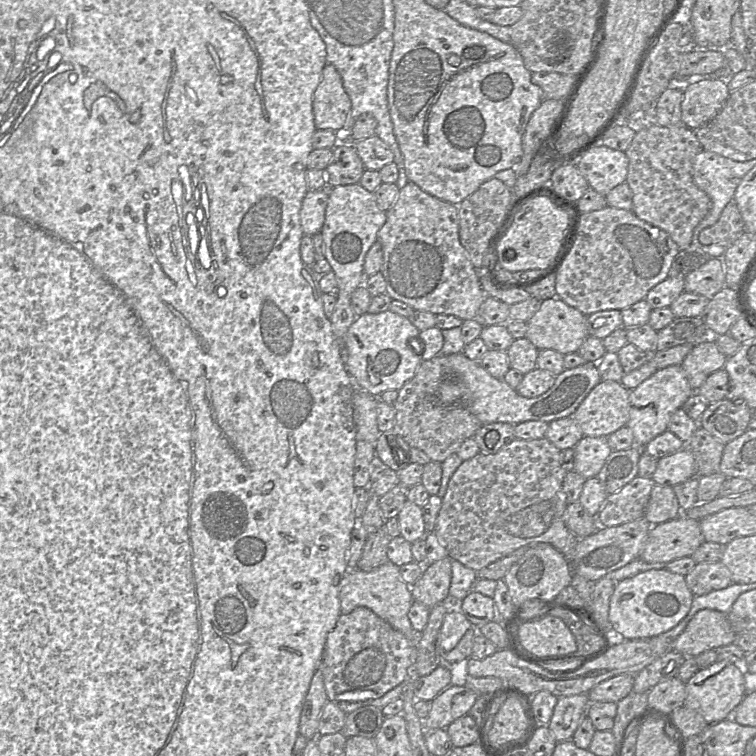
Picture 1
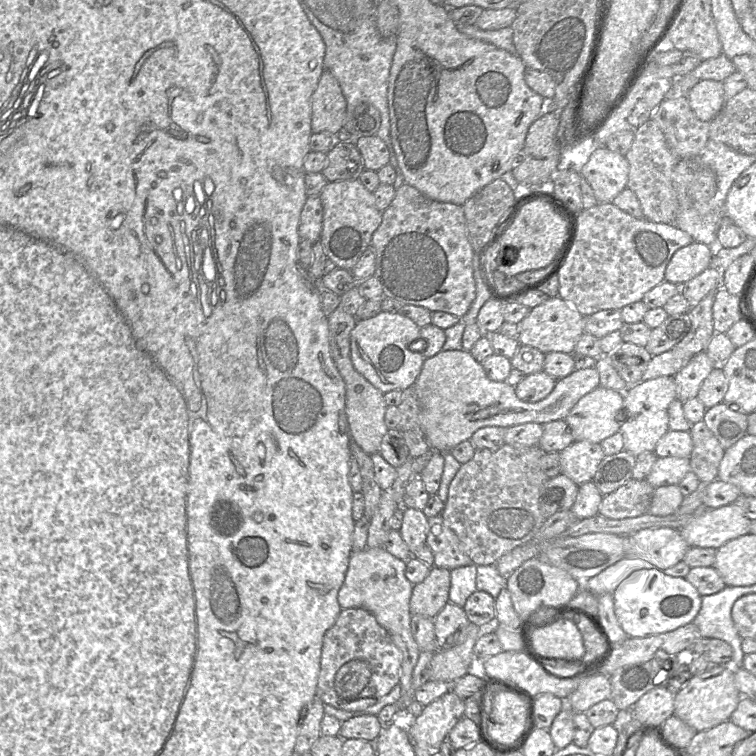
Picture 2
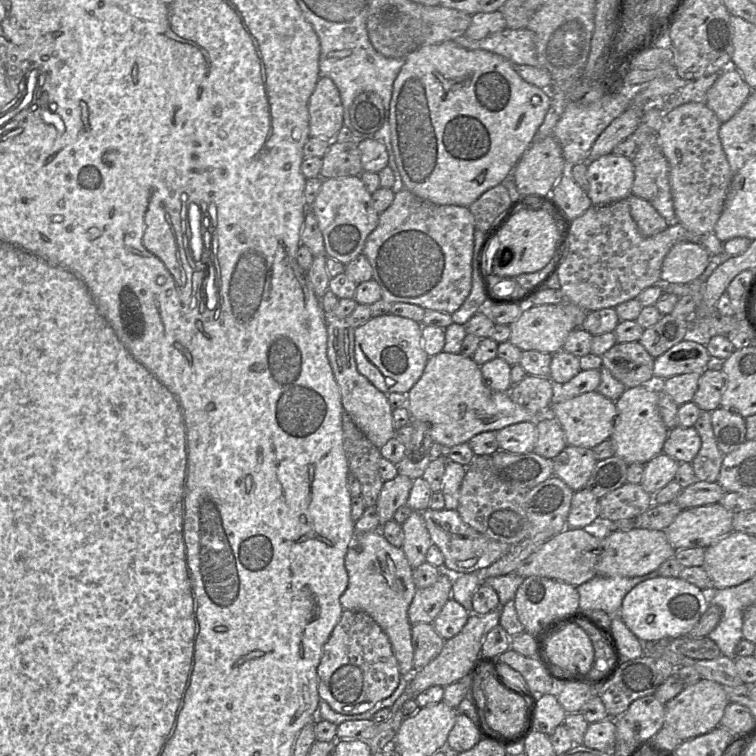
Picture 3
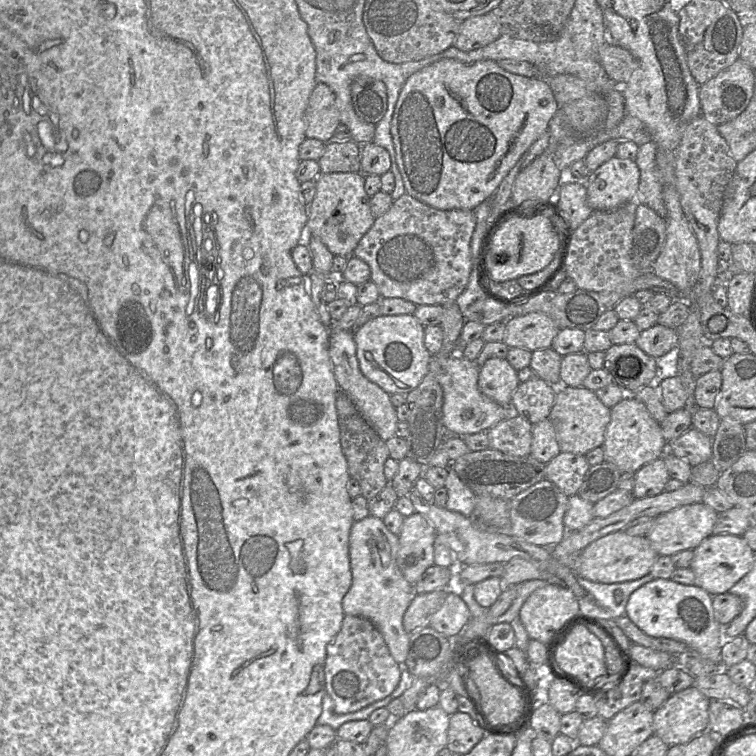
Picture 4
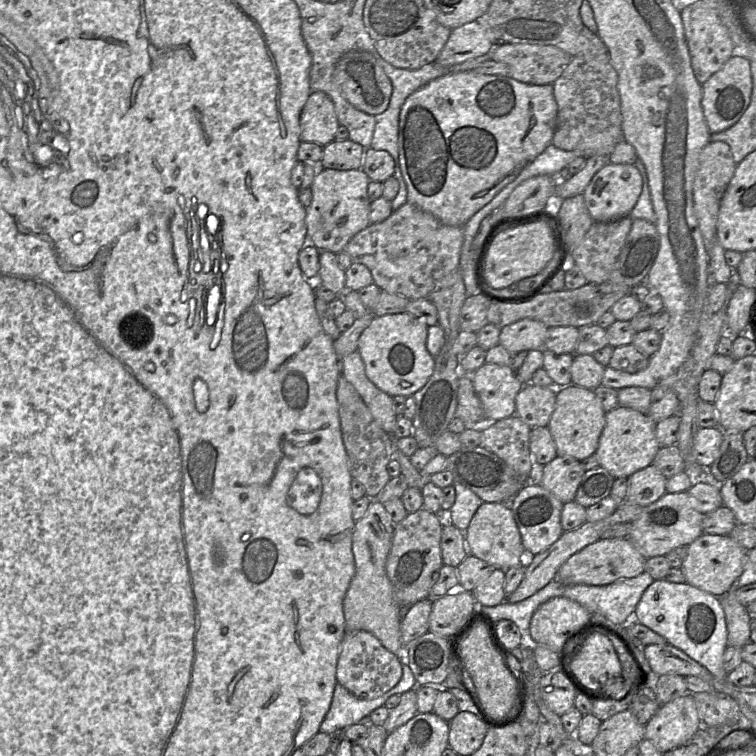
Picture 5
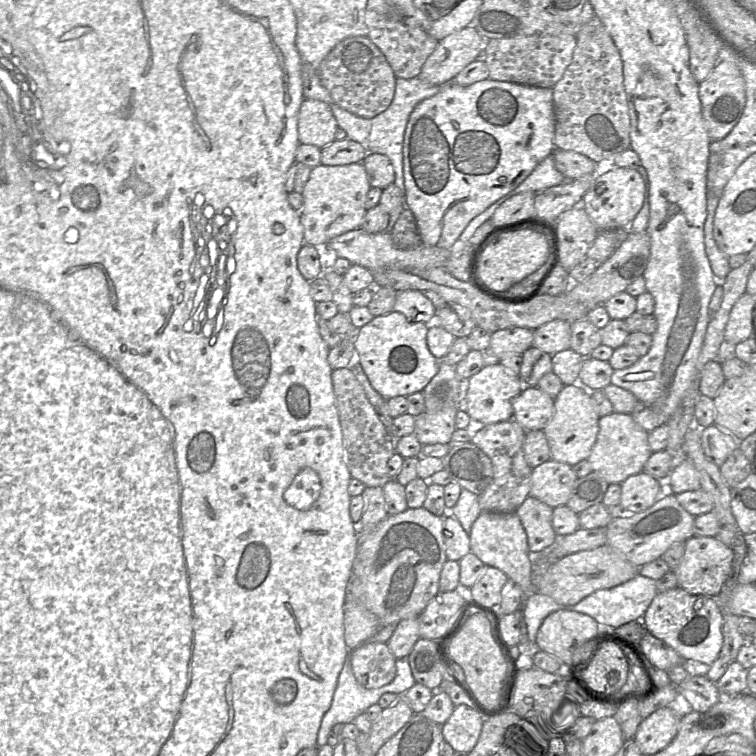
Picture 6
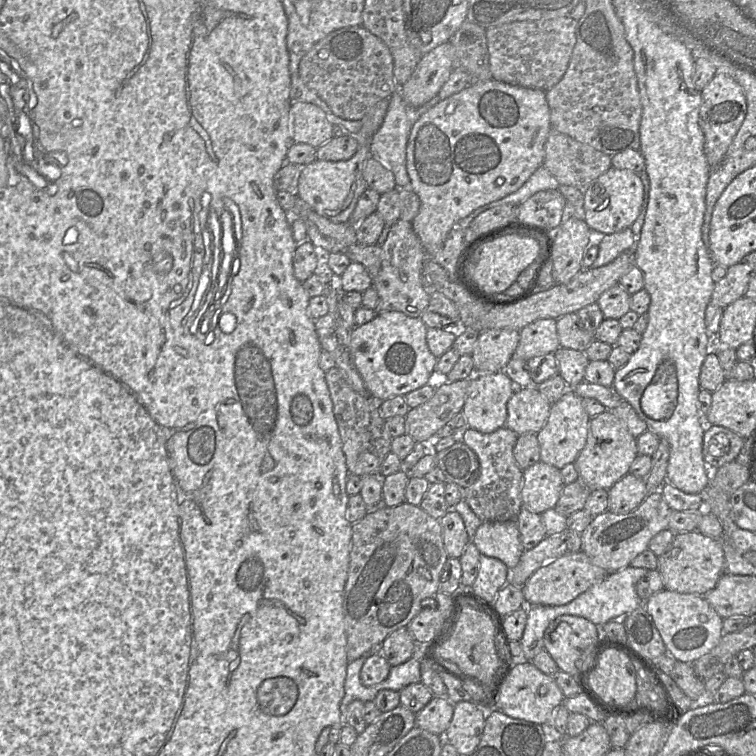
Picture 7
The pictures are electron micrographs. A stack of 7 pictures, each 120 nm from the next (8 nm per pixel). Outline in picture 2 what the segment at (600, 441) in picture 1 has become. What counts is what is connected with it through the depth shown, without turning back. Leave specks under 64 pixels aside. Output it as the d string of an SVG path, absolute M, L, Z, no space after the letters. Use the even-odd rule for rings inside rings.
M573 441L559 454L562 474L578 486L592 481L605 457L601 444L589 441Z

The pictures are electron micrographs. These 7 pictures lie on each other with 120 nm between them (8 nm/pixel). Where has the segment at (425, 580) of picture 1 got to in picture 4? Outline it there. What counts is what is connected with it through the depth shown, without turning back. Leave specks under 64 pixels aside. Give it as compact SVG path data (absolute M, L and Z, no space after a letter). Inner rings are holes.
M447 589L435 590L429 593L417 593L403 617L403 626L406 632L426 628L430 625L432 616L442 606Z

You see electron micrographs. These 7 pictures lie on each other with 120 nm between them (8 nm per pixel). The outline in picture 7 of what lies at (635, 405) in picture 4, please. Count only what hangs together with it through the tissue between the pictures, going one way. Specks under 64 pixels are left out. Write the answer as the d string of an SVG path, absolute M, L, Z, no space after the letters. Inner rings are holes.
M611 410L591 417L585 446L574 461L579 479L592 490L609 490L618 480L630 472L630 466L638 455L637 437L634 437Z

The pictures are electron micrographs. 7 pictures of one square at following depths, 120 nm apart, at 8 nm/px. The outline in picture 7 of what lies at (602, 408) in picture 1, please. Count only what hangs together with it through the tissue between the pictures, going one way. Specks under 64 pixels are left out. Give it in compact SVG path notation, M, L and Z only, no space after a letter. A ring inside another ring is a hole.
M567 389L559 400L551 403L547 421L537 433L540 448L539 461L553 465L558 469L569 463L574 463L585 446L590 419L591 417L584 408L583 398L579 397L572 389Z

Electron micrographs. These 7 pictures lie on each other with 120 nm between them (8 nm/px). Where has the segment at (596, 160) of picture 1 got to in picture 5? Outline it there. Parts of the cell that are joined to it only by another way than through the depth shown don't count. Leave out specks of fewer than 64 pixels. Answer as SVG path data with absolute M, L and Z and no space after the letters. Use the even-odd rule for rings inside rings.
M609 163L593 176L583 192L583 197L594 222L609 222L628 216L641 192L642 176L634 164Z

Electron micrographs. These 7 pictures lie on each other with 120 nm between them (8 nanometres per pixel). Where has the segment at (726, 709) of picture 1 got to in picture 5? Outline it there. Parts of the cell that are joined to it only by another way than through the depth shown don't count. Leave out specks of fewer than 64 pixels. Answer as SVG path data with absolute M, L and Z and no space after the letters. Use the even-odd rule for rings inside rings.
M687 693L660 705L645 724L644 738L665 753L689 744L701 727L693 694Z

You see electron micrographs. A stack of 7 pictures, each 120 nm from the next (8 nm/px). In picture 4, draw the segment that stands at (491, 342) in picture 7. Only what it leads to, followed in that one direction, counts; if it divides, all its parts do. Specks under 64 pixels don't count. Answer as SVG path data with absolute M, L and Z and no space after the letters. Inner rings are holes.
M538 312L509 317L505 321L505 327L503 342L509 348L524 348L529 351L551 347L560 331L550 317Z

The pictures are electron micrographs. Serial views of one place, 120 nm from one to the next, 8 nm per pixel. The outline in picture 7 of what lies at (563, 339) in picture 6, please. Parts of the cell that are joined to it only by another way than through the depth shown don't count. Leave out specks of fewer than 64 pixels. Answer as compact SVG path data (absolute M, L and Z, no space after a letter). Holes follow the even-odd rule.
M542 318L519 330L514 357L526 361L537 355L554 353L559 347L556 319Z

